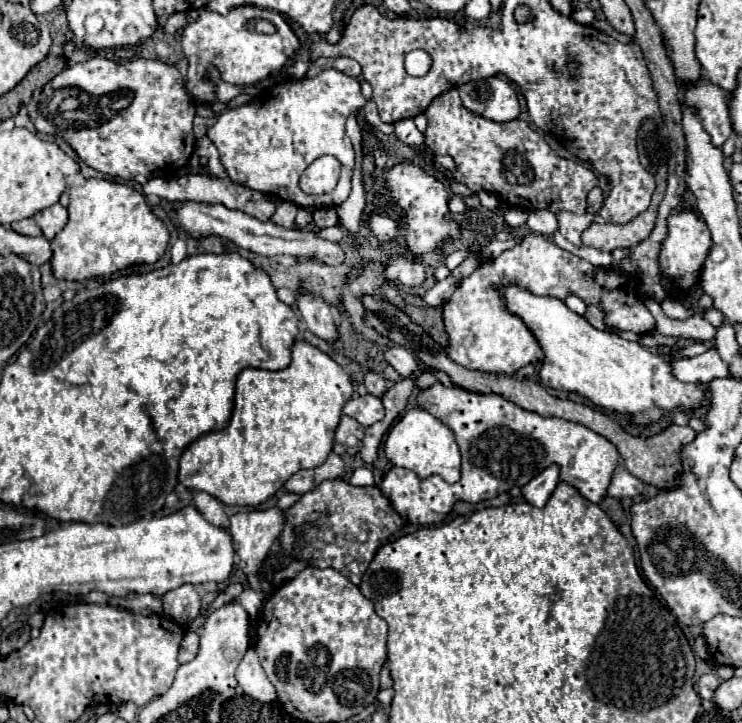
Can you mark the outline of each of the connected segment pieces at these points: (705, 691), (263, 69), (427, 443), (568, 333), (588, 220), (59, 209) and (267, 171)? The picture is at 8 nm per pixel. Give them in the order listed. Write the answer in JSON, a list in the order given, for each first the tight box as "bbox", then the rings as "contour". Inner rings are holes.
[{"bbox":[698,674,720,700],"contour":[[[704,674],[704,676],[700,676],[698,678],[698,694],[700,694],[700,698],[712,700],[714,690],[718,688],[718,684],[720,684],[720,678],[716,674]]]},{"bbox":[182,6,298,102],"contour":[[[238,6],[238,8],[232,8],[226,16],[200,10],[200,16],[184,28],[182,48],[190,62],[188,84],[186,84],[190,98],[194,102],[214,102],[214,86],[204,82],[204,70],[208,64],[214,64],[220,70],[222,80],[228,84],[256,84],[258,80],[264,80],[274,70],[280,70],[286,64],[286,60],[290,56],[294,56],[294,52],[298,48],[298,38],[296,38],[296,34],[292,34],[292,28],[282,14],[278,14],[274,10],[258,8],[258,6]]]},{"bbox":[384,408,460,484],"contour":[[[422,408],[408,410],[396,422],[396,426],[392,426],[384,442],[384,454],[394,466],[412,470],[422,480],[430,476],[440,476],[448,484],[460,480],[460,450],[456,446],[454,434]]]},{"bbox":[492,284,702,424],"contour":[[[518,284],[492,288],[500,292],[506,312],[518,316],[538,340],[544,352],[538,374],[546,388],[578,392],[596,406],[630,414],[634,424],[646,424],[648,400],[654,400],[670,414],[674,424],[688,424],[690,416],[686,410],[700,406],[702,390],[696,384],[676,380],[670,372],[670,364],[662,356],[608,330],[596,330],[584,316],[572,312],[564,300],[556,296],[536,296]]]},{"bbox":[558,212,596,246],"contour":[[[558,212],[558,224],[560,224],[560,234],[572,242],[574,246],[580,246],[580,236],[582,232],[596,220],[594,214],[572,214],[572,212]]]},{"bbox":[32,204,68,240],"contour":[[[54,204],[54,206],[44,208],[42,212],[34,214],[32,218],[36,220],[36,224],[40,224],[42,234],[44,234],[48,240],[52,240],[52,238],[66,226],[66,222],[68,222],[68,212],[66,212],[64,206]]]},{"bbox":[208,70,366,208],"contour":[[[324,70],[316,78],[298,78],[284,84],[276,84],[266,92],[258,94],[258,100],[248,102],[240,108],[234,108],[232,112],[224,112],[216,124],[208,130],[208,138],[214,142],[214,146],[220,152],[220,162],[234,182],[240,182],[256,192],[274,194],[280,200],[292,202],[302,208],[332,208],[342,204],[350,194],[350,178],[354,170],[354,148],[350,138],[346,136],[346,118],[352,110],[362,110],[366,104],[358,80],[338,72],[338,70]],[[320,156],[334,156],[340,162],[340,180],[338,186],[322,196],[308,196],[300,190],[300,170],[304,170],[308,164],[312,164]]]}]

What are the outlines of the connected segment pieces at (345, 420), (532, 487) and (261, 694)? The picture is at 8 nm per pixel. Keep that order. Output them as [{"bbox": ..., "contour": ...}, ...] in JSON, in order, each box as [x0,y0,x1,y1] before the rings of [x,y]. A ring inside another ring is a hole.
[{"bbox":[336,416,364,444],"contour":[[[342,416],[340,424],[336,428],[336,442],[344,444],[350,434],[356,436],[358,440],[362,440],[364,438],[364,426],[360,422],[356,422],[354,418],[350,418],[350,416]]]},{"bbox":[522,464,560,508],"contour":[[[552,464],[552,466],[548,466],[542,474],[538,474],[536,478],[532,478],[522,488],[524,498],[530,504],[542,508],[548,502],[548,498],[552,496],[552,492],[554,492],[554,488],[556,488],[558,482],[560,482],[560,466],[558,464]]]},{"bbox":[236,648,276,702],"contour":[[[252,648],[242,658],[242,662],[236,670],[236,680],[242,686],[244,694],[248,694],[250,698],[256,698],[260,702],[274,702],[276,700],[276,688],[266,678],[266,674],[258,662],[258,656]]]}]

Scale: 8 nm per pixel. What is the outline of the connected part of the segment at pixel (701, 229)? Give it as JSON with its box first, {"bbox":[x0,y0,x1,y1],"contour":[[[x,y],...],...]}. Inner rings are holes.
{"bbox":[658,208,712,300],"contour":[[[690,208],[676,210],[668,216],[668,236],[662,240],[658,262],[660,262],[662,276],[668,278],[668,282],[670,282],[668,296],[672,300],[684,300],[686,294],[696,288],[696,282],[700,278],[700,270],[708,256],[710,244],[712,244],[712,240],[710,240],[708,226]]]}

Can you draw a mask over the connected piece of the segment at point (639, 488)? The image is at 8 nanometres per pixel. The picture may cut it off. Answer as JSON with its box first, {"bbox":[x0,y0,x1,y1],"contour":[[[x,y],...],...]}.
{"bbox":[608,464,644,498],"contour":[[[622,464],[616,466],[610,486],[608,486],[608,496],[614,498],[636,498],[644,492],[644,482],[632,476]]]}

